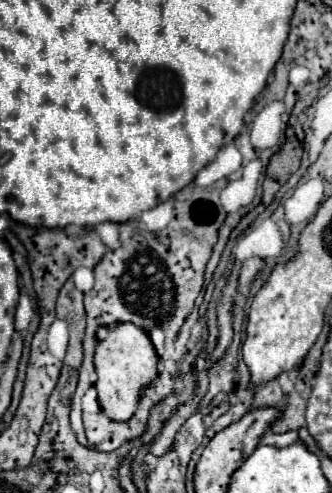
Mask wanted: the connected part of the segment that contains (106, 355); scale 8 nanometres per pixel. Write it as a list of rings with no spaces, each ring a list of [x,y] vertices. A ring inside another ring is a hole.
[[[119,323],[107,329],[107,339],[99,341],[95,351],[95,369],[97,369],[97,383],[95,389],[99,393],[99,405],[109,419],[117,423],[125,423],[135,413],[143,389],[157,377],[157,353],[149,339],[149,335],[135,327],[133,323]]]

